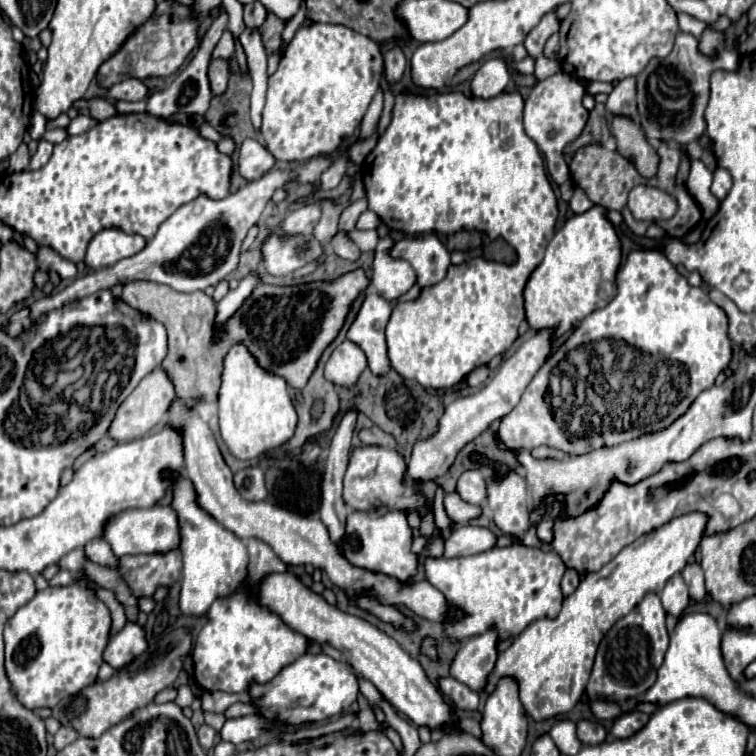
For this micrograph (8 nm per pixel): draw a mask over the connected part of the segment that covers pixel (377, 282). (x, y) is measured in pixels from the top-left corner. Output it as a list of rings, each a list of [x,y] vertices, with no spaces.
[[[380,239],[374,255],[372,265],[372,277],[370,283],[376,287],[378,295],[392,301],[398,299],[402,293],[406,293],[416,283],[416,271],[408,261],[400,261],[398,257],[392,257],[392,239]]]

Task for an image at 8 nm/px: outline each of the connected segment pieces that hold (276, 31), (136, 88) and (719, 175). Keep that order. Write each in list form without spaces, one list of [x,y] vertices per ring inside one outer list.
[[[268,13],[268,19],[266,19],[264,31],[262,31],[262,41],[264,41],[266,51],[276,51],[280,47],[280,43],[282,43],[280,33],[282,33],[284,25],[286,25],[284,21],[280,21],[276,15]]]
[[[132,77],[112,85],[108,91],[110,99],[114,101],[140,101],[146,97],[146,93],[148,93],[148,87],[140,79],[132,79]]]
[[[718,167],[716,171],[714,171],[714,183],[712,183],[712,193],[722,201],[724,197],[726,197],[726,193],[730,191],[730,187],[732,187],[732,177],[730,177],[730,173],[726,171],[726,169],[722,169],[722,167]]]

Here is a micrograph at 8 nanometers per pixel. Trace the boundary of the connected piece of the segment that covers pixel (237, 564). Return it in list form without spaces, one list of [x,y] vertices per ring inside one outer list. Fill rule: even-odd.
[[[180,477],[176,481],[172,507],[178,513],[180,535],[182,535],[180,551],[182,551],[183,567],[179,578],[178,605],[184,615],[204,615],[216,597],[224,597],[232,593],[244,581],[248,567],[246,543],[238,539],[232,531],[224,529],[214,517],[210,517],[198,507],[194,487],[188,479]]]

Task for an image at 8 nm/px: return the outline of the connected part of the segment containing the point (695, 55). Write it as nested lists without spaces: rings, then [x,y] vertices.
[[[678,33],[674,49],[668,57],[654,57],[638,75],[638,111],[642,129],[654,141],[674,141],[688,145],[698,139],[704,129],[704,109],[710,95],[710,73],[716,69],[734,71],[738,67],[738,53],[732,49],[718,49],[714,57],[700,53],[698,39],[690,33]]]

